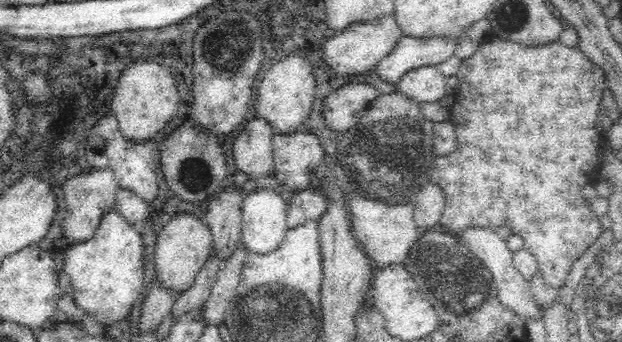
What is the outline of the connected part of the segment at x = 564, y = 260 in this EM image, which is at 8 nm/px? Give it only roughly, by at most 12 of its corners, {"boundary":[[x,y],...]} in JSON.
{"boundary":[[494,36],[428,164],[452,236],[560,288],[602,226],[603,68]]}

